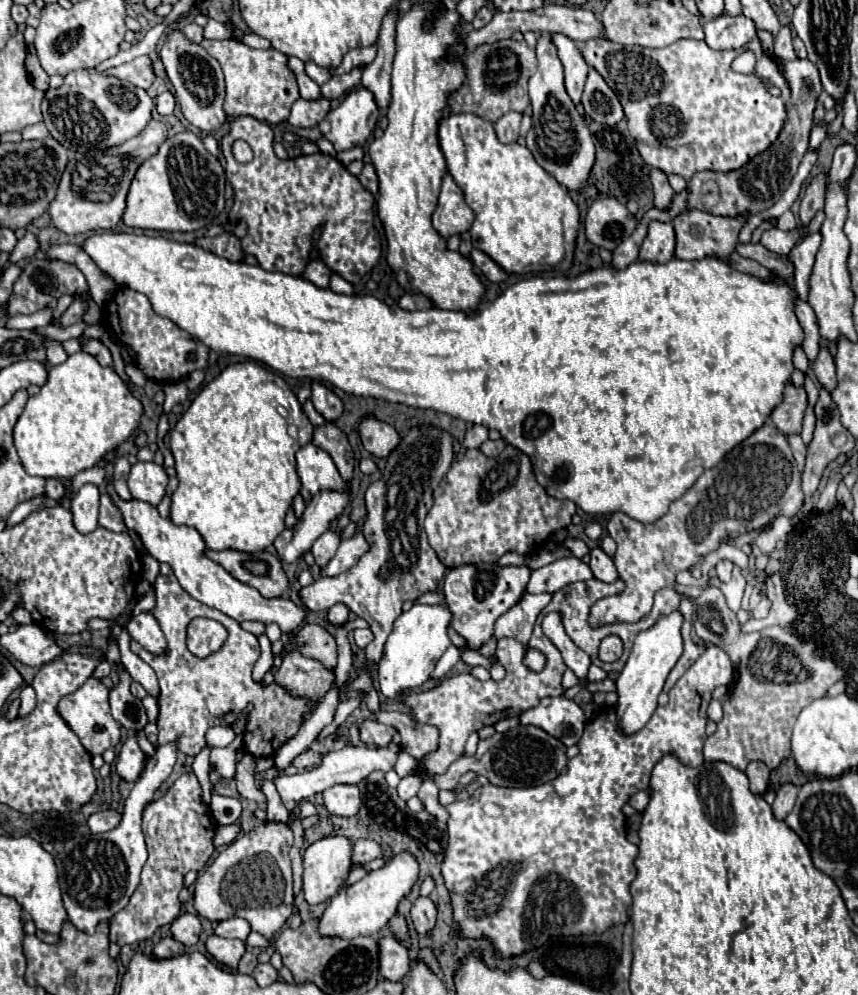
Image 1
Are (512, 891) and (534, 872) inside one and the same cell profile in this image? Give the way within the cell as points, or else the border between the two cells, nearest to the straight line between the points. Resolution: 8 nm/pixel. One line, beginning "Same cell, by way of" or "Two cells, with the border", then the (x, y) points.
Same cell, by way of (524, 883)

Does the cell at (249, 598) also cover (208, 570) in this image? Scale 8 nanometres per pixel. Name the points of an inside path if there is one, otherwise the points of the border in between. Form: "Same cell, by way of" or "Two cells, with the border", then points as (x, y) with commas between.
Same cell, by way of (233, 594), (222, 592)

